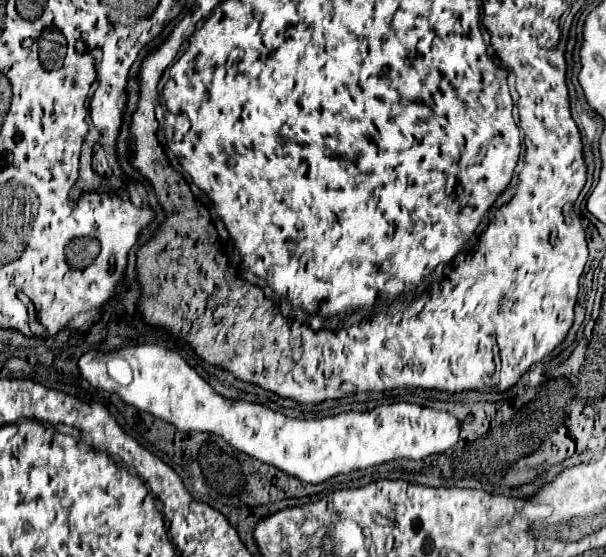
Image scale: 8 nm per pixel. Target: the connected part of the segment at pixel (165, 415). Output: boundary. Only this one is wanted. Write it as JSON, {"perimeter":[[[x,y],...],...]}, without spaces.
{"perimeter":[[[141,344],[117,352],[89,350],[79,358],[77,366],[85,380],[101,390],[117,392],[125,404],[171,422],[185,432],[215,432],[251,458],[309,484],[397,458],[423,460],[429,454],[453,448],[461,432],[459,420],[453,414],[409,402],[393,402],[365,412],[343,412],[325,418],[289,418],[265,404],[221,396],[177,350],[167,346]]]}

